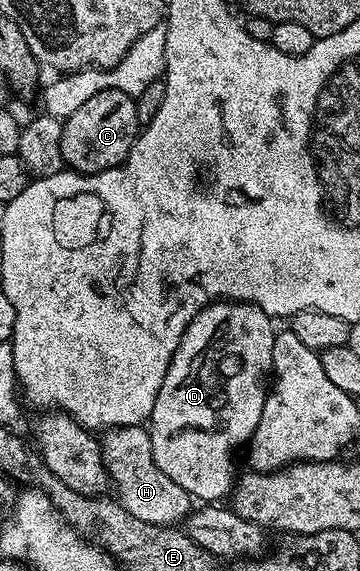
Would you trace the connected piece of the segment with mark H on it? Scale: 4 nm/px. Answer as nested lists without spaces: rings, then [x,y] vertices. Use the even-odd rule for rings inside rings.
[[[143,425],[118,427],[115,430],[105,431],[103,436],[103,440],[100,440],[102,461],[106,463],[106,472],[110,476],[114,490],[118,492],[116,499],[124,506],[124,510],[128,510],[128,514],[132,514],[135,518],[140,518],[140,522],[152,522],[161,528],[181,525],[192,511],[192,498],[183,488],[176,486],[172,478],[168,478],[168,474],[160,470],[160,466],[154,464],[149,431]]]

